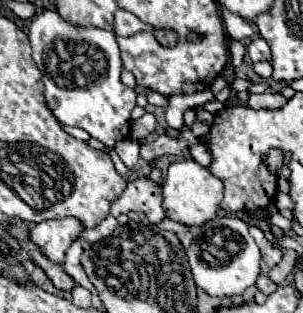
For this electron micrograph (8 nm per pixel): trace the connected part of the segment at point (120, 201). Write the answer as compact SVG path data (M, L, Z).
M146 178L128 182L126 190L110 204L110 214L118 216L118 214L126 214L130 210L144 212L150 220L160 222L164 218L160 186L152 184Z

